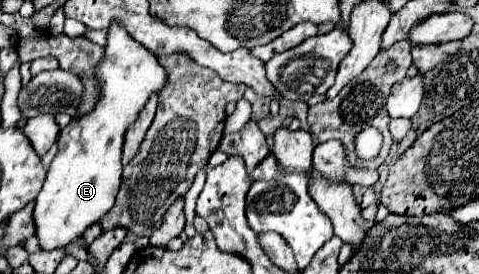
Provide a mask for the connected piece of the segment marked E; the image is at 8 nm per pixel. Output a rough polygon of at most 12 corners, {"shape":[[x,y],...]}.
{"shape":[[112,21],[100,101],[58,137],[36,237],[66,247],[114,205],[122,143],[168,77]]}

